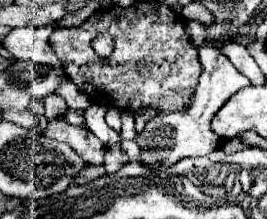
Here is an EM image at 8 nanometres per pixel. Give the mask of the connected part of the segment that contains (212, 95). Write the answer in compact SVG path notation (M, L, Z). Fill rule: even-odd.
M212 45L200 47L200 63L202 63L202 75L194 91L194 97L190 99L190 107L186 107L184 111L174 111L174 113L160 111L154 119L146 121L144 131L138 135L136 143L142 149L142 155L138 161L150 167L150 171L156 171L154 165L170 167L184 157L208 155L210 151L214 151L220 139L218 135L214 135L214 131L210 131L210 119L222 107L222 103L226 103L226 99L234 95L234 91L240 91L242 87L250 85L250 81Z

